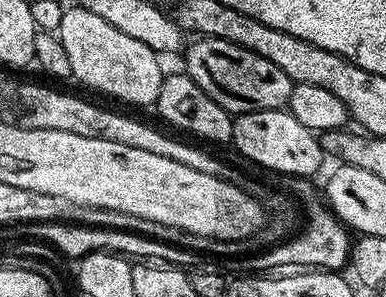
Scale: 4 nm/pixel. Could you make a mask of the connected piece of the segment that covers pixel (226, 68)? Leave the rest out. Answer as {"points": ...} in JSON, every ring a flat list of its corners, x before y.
{"points":[[199,36,194,40,196,42,192,46,190,43,185,50,185,73,201,92,205,92,205,96,209,96,209,100,217,100,217,104,233,116,254,110,282,110,290,103,292,80,273,64,273,60,265,60,265,56,220,38]]}

